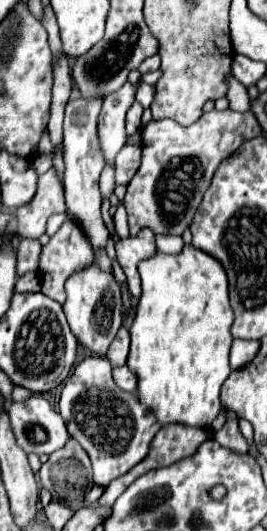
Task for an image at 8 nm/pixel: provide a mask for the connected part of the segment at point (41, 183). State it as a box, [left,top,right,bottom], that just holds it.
[16,167,66,239]

